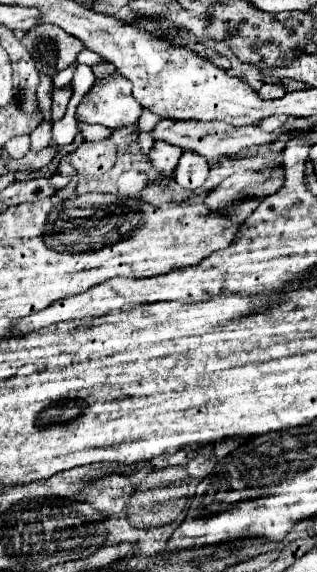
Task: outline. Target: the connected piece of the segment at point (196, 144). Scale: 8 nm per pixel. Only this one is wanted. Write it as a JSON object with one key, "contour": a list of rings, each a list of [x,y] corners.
{"contour":[[[162,118],[152,130],[150,136],[154,140],[166,140],[174,146],[180,146],[184,150],[192,150],[198,152],[204,158],[212,158],[212,156],[234,156],[238,154],[242,148],[248,146],[260,146],[260,144],[270,144],[274,142],[280,134],[278,132],[264,132],[260,126],[230,126],[226,122],[178,122],[178,120],[168,120]]]}

